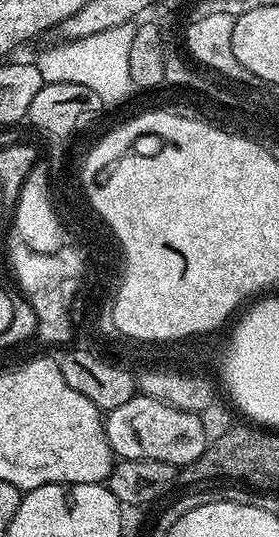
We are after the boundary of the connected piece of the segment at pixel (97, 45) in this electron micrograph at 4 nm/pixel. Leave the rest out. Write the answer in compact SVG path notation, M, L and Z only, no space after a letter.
M126 22L117 28L97 32L93 36L60 41L60 46L51 46L40 58L37 65L44 83L64 82L81 84L93 88L103 103L123 102L133 92L132 74L129 66L129 50L133 47L136 27Z

